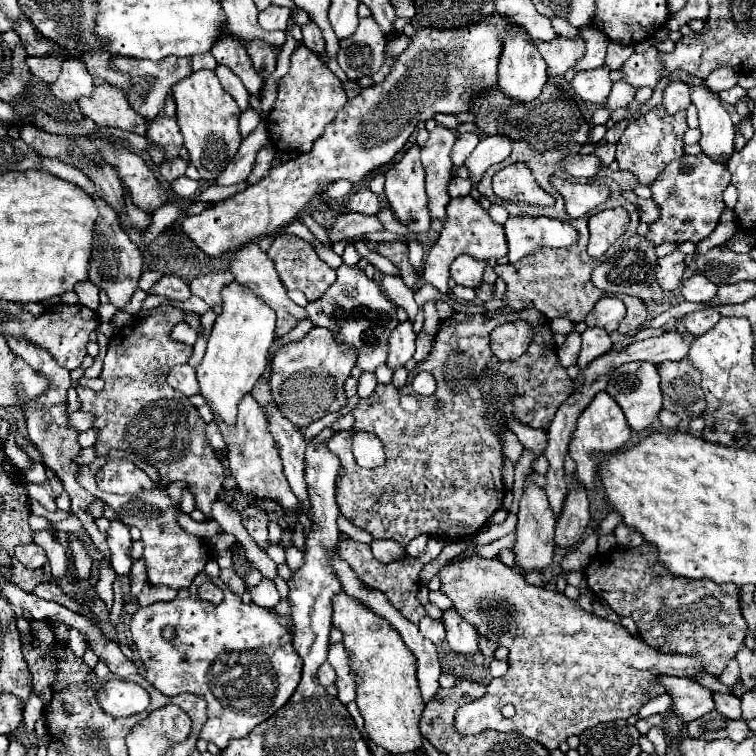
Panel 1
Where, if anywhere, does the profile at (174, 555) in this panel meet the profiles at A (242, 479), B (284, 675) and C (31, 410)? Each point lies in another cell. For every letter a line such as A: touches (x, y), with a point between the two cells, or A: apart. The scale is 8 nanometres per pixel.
A: apart
B: touches (191, 581)
C: touches (81, 485)

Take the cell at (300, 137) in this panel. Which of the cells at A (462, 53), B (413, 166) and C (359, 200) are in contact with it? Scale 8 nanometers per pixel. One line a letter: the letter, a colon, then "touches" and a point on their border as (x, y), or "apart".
A: touches (323, 130)
B: apart
C: apart

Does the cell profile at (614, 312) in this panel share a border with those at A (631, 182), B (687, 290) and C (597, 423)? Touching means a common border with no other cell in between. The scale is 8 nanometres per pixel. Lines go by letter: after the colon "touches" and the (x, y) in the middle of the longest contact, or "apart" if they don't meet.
A: apart
B: apart
C: apart

